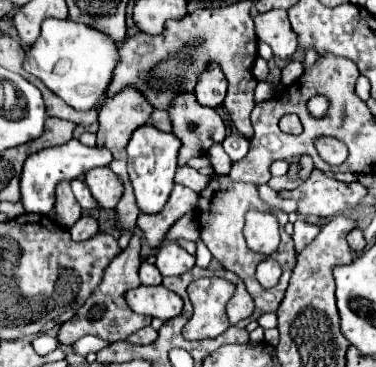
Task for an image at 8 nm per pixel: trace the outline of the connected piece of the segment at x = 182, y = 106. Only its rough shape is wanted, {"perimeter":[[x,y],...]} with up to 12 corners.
{"perimeter":[[191,92],[169,108],[179,166],[225,138],[225,122]]}

